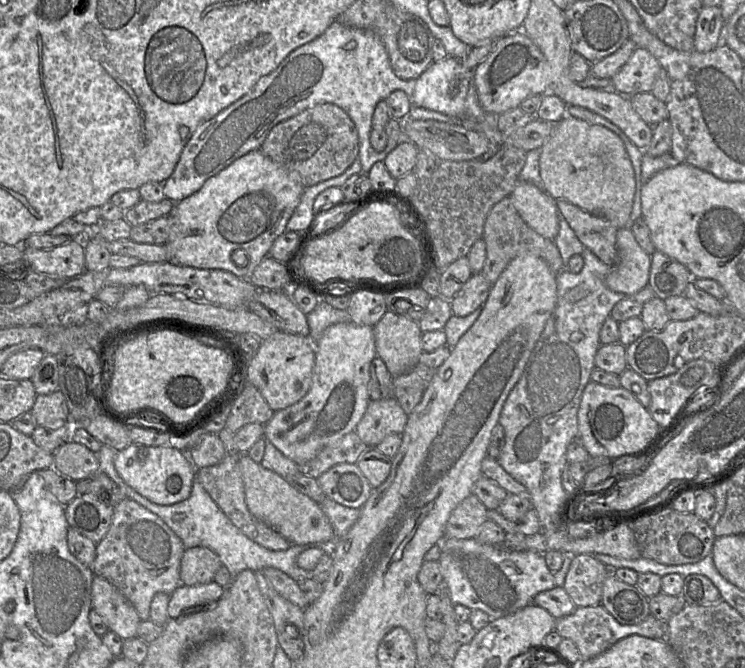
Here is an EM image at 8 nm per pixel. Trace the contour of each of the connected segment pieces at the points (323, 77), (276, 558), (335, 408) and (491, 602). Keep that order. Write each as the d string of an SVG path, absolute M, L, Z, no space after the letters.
M334 21L319 37L293 50L247 94L197 127L171 176L163 182L164 196L174 203L191 196L206 180L236 159L260 149L274 126L323 103L337 105L355 124L359 139L358 159L362 173L368 174L374 163L384 161L398 145L387 143L380 152L372 148L370 132L377 103L396 90L402 90L411 99L415 85L416 80L402 80L395 75L387 49L374 32Z
M102 445L100 450L95 453L99 461L99 471L111 478L121 488L126 498L134 500L159 516L181 539L185 549L201 546L215 551L219 555L222 565L229 570L231 581L243 570L260 572L267 567L276 568L297 582L310 577L308 572L297 566L297 558L302 551L313 545L291 545L287 550L273 551L248 538L231 522L203 488L197 477L197 471L200 468L195 468L192 491L186 500L172 505L159 505L143 497L121 478L114 466L117 453L118 451L112 447Z
M341 322L329 326L316 343L312 384L308 393L295 404L275 411L272 418L264 425L263 437L286 457L297 464L303 464L316 457L328 444L355 431L370 401L368 394L370 365L376 356L373 327L359 326L352 322Z
M444 537L441 542L439 563L443 576L443 588L451 602L454 605L464 605L471 610L482 610L489 615L491 621L519 611L533 603L533 599L538 593L556 587L554 572L548 568L542 553L532 550L510 550L501 546L482 543L476 538Z

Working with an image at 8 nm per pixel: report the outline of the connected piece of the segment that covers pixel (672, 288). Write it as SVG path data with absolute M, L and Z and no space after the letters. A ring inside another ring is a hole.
M662 252L651 255L651 269L648 285L655 296L665 300L671 296L684 295L688 283L693 280L689 270L677 260Z

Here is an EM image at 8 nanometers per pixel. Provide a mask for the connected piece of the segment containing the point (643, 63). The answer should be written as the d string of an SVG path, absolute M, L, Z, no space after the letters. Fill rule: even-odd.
M636 47L628 61L611 78L611 86L624 96L651 92L661 68L648 50Z

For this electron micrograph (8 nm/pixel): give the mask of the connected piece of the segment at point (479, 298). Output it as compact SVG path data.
M481 273L473 274L461 290L450 300L452 314L465 317L483 306L492 284Z

